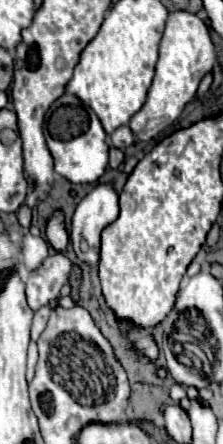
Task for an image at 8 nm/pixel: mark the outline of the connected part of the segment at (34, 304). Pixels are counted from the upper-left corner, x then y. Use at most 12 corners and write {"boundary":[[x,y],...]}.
{"boundary":[[48,256],[26,278],[28,306],[38,310],[68,282],[72,262]]}

